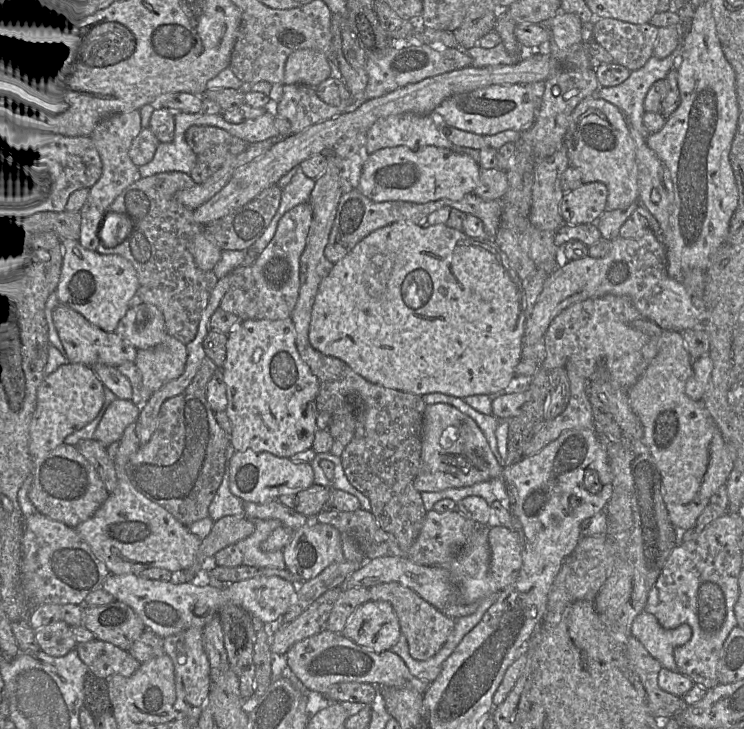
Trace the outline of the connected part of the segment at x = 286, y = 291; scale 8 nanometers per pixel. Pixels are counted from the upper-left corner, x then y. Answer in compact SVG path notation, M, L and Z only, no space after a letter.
M308 202L288 210L279 220L276 231L268 245L251 264L258 296L258 313L255 319L278 320L289 318L296 304L300 280L300 255L312 222L312 209Z

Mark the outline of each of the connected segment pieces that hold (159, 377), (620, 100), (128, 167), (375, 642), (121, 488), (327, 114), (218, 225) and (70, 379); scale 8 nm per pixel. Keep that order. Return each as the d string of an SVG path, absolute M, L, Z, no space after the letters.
M169 334L156 346L138 349L134 362L142 375L143 401L167 382L179 377L185 369L186 360L186 345Z
M683 24L679 28L680 43L672 54L663 59L653 55L642 68L632 71L623 83L613 87L600 86L596 92L597 97L620 109L630 127L634 127L644 138L650 135L643 122L644 100L651 86L666 79L669 71L678 65L684 38Z
M139 110L113 114L101 120L94 128L90 137L96 147L101 161L102 174L99 180L89 188L89 195L81 213L80 244L91 251L96 251L100 243L99 230L109 206L123 192L125 188L138 181L142 176L139 168L129 157L132 141L141 132L141 116Z
M369 600L354 610L340 634L374 652L384 652L396 645L401 633L392 605Z
M136 422L129 424L119 441L114 458L117 486L104 503L86 521L75 527L95 556L106 565L110 574L136 574L148 568L163 568L181 574L194 562L201 539L178 521L165 508L141 494L130 482L125 466L140 447Z
M298 83L284 84L282 98L273 107L276 115L290 121L292 134L343 114L321 100L314 87Z
M277 184L265 188L246 204L205 225L203 232L222 251L242 250L246 252L260 238L275 215L280 204L281 190Z
M67 362L44 377L38 387L36 409L29 429L29 452L42 457L64 443L65 438L91 422L103 406L104 385L93 367Z

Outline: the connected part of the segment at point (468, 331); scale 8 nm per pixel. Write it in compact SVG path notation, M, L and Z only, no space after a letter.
M395 222L372 231L363 239L361 239L344 257L333 263L331 271L326 277L321 280L311 310L311 318L308 330L308 338L311 346L324 355L339 358L340 360L345 362L354 372L362 376L365 380L386 388L400 390L419 396L438 392L462 399L473 395L496 396L502 393L508 387L511 380L515 377L515 368L521 359L522 338L524 335L525 324L525 299L523 294L522 280L518 277L517 273L515 273L514 276L513 271L510 271L509 274L508 270L504 269L506 256L502 255L504 253L500 251L499 247L494 242L492 242L492 240L494 239L477 240L471 238L463 231L451 228L446 224L436 224L424 227L412 222Z

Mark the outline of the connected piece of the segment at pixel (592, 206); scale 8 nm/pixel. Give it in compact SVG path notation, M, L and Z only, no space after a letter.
M582 183L576 189L564 193L560 202L560 214L566 224L596 223L607 209L608 188L604 183Z

